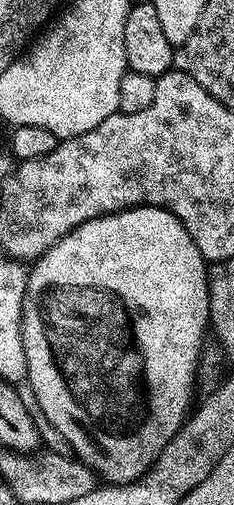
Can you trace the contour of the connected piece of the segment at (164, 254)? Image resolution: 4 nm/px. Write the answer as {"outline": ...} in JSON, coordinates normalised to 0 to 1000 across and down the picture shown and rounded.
{"outline":[[[577,408],[568,416],[513,416],[496,424],[457,424],[432,432],[385,436],[333,451],[316,451],[295,463],[252,471],[175,511],[158,511],[132,521],[120,535],[111,578],[94,594],[94,681],[111,689],[111,729],[120,731],[111,756],[115,762],[132,764],[145,784],[162,784],[162,808],[179,808],[197,832],[214,832],[214,840],[231,840],[231,848],[248,848],[248,855],[265,855],[265,863],[299,875],[321,905],[359,913],[372,923],[389,923],[457,956],[573,954],[581,949],[615,945],[628,931],[662,919],[667,905],[692,895],[692,887],[709,887],[718,873],[765,857],[774,846],[786,842],[791,828],[803,826],[812,814],[825,810],[829,794],[821,796],[821,776],[829,784],[829,766],[846,756],[838,717],[850,713],[855,693],[876,683],[872,651],[885,655],[893,646],[889,527],[872,517],[863,499],[846,499],[846,483],[829,483],[829,475],[812,475],[812,459],[795,459],[795,451],[761,436],[761,428],[744,428],[722,416],[697,416],[671,408]]]}

